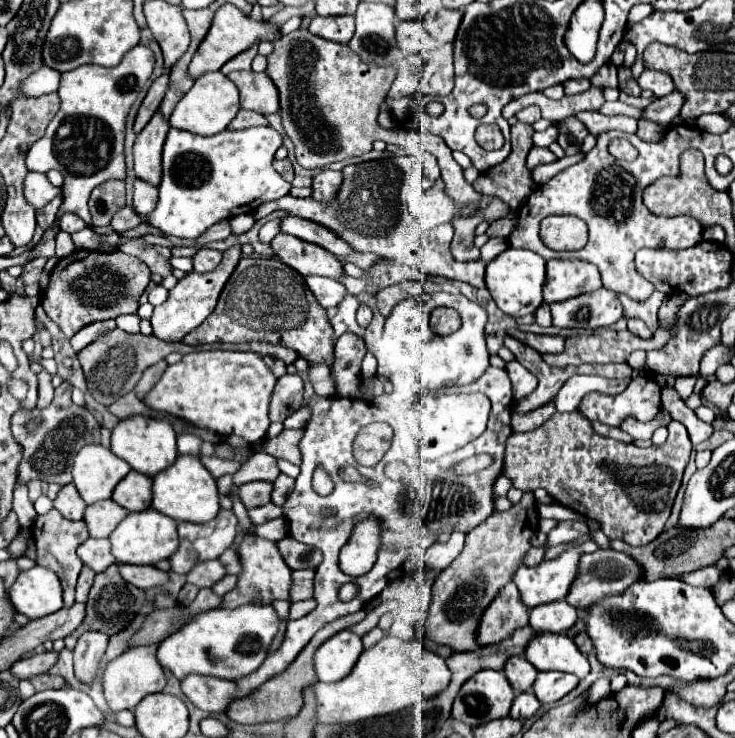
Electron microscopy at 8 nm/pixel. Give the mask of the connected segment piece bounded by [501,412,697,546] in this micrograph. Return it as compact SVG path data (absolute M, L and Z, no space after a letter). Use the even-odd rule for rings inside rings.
M555 412L537 430L511 434L507 438L505 470L501 470L501 474L523 492L545 488L559 504L599 520L611 540L619 538L631 546L643 546L655 540L663 530L681 486L683 470L685 476L679 496L691 474L697 471L696 451L691 454L687 428L677 420L671 420L667 428L669 438L665 444L637 448L635 444L599 436L579 412ZM663 466L669 470L663 470Z

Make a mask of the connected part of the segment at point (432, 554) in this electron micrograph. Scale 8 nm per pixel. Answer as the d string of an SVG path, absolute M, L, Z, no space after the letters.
M453 532L451 538L449 538L449 542L445 542L445 544L433 544L433 546L425 552L423 562L425 562L427 566L437 568L437 570L447 568L447 566L457 558L457 554L463 550L463 540L465 540L465 534Z

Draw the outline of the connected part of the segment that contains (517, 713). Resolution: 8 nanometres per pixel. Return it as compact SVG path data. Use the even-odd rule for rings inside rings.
M521 692L515 696L513 700L513 706L511 706L511 712L509 716L513 718L519 718L519 720L527 720L531 716L535 716L535 712L539 710L541 702L537 700L537 696L533 696L533 692Z

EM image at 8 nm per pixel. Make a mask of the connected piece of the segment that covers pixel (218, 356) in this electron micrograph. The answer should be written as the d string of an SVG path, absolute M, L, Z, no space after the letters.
M205 350L185 354L181 362L167 366L161 380L147 392L143 402L159 412L169 412L197 428L221 436L241 436L251 444L265 436L269 428L267 408L277 378L253 352Z

